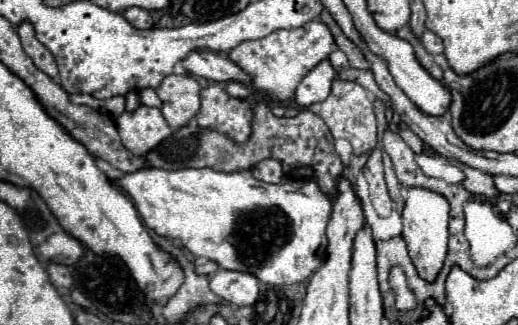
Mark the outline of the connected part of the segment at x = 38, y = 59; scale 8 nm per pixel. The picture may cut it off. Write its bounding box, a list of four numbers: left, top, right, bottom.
[16,20,58,78]

